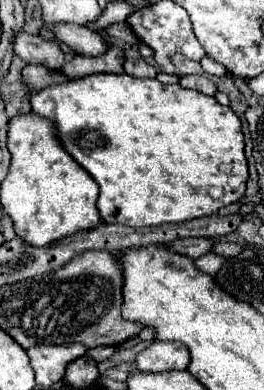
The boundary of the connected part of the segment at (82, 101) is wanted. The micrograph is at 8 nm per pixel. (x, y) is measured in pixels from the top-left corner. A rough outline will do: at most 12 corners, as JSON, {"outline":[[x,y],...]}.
{"outline":[[128,74],[42,88],[32,112],[100,186],[106,224],[244,198],[240,118]]}

